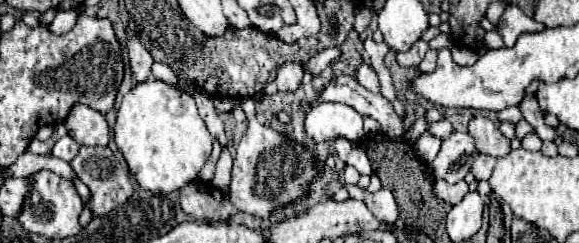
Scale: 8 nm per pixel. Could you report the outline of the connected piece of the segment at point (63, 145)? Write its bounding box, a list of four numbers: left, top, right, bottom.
[52,135,80,163]

